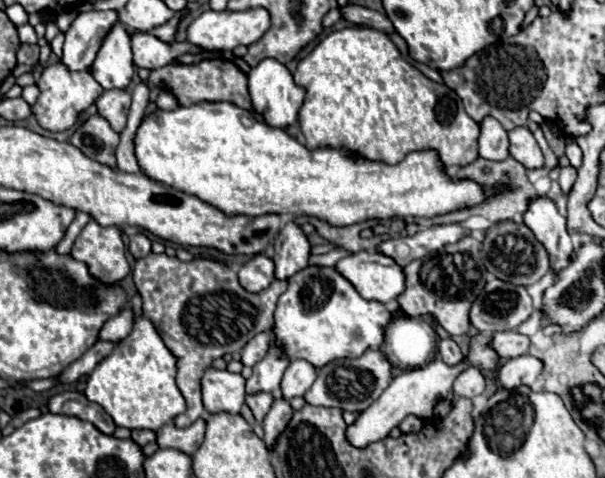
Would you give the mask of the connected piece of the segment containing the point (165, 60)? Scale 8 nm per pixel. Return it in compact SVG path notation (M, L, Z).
M134 33L132 35L132 53L134 53L136 67L160 69L184 53L206 53L206 51L189 42L176 41L174 45L166 45L150 33Z

